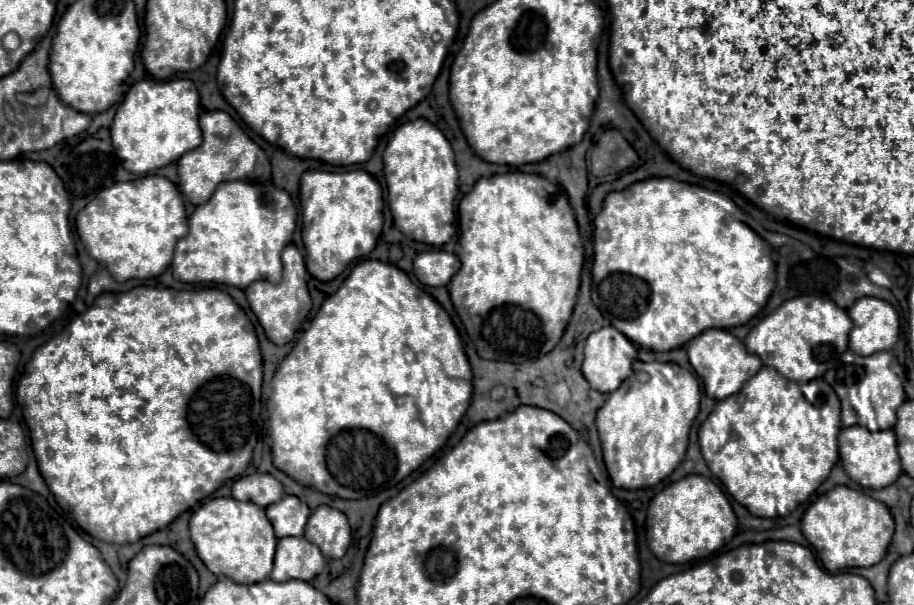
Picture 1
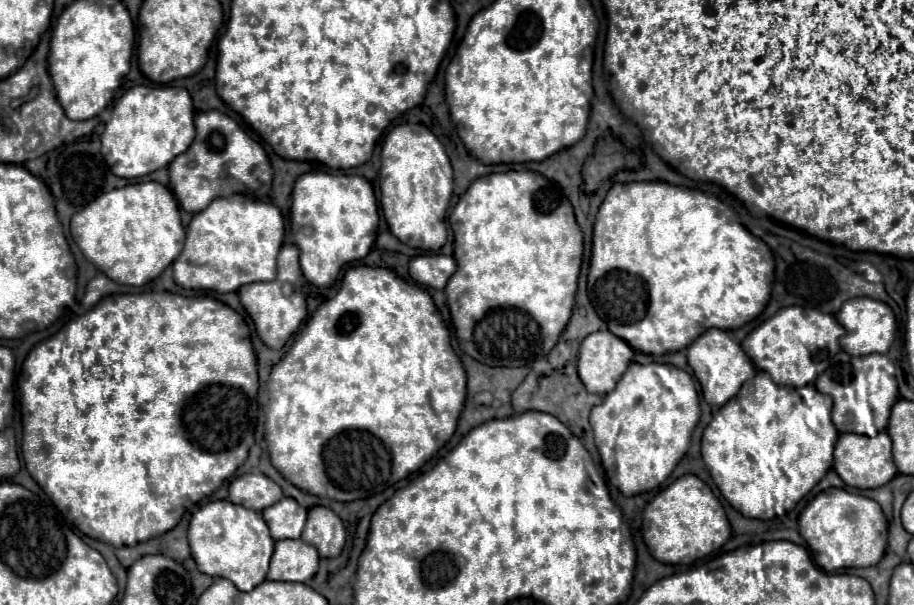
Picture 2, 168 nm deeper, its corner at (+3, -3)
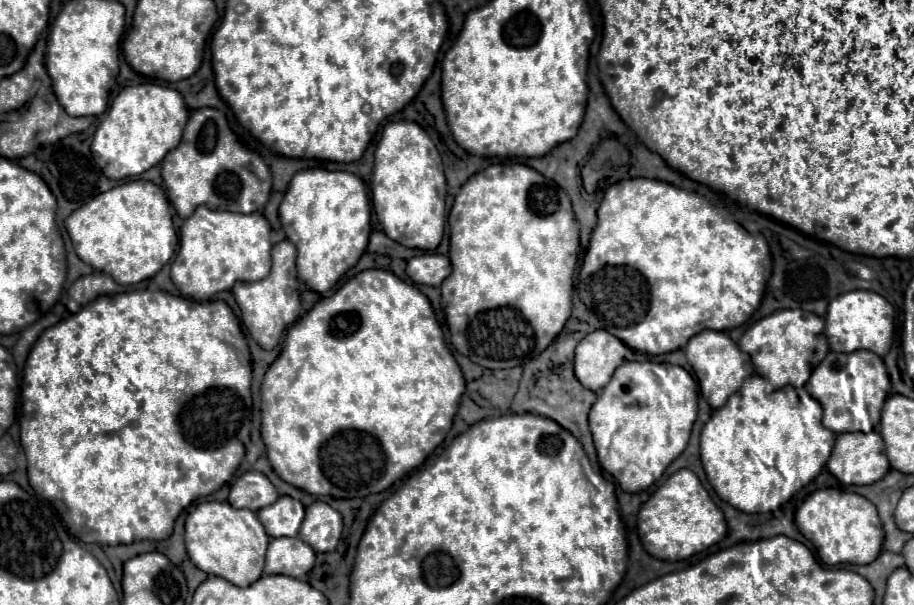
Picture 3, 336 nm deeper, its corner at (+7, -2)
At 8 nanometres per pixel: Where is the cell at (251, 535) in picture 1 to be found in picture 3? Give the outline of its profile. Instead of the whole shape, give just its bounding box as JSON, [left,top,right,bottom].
[186,501,270,587]

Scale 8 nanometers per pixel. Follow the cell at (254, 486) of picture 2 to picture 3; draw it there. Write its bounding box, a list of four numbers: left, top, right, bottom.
[228,471,278,511]

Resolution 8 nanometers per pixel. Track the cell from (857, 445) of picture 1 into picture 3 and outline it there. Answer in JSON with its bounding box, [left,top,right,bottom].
[826,431,890,485]

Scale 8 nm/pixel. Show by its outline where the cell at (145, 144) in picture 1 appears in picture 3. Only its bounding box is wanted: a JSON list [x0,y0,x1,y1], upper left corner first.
[90,83,188,181]

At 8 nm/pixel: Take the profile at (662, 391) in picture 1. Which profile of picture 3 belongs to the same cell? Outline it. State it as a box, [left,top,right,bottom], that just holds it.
[588,361,696,493]

